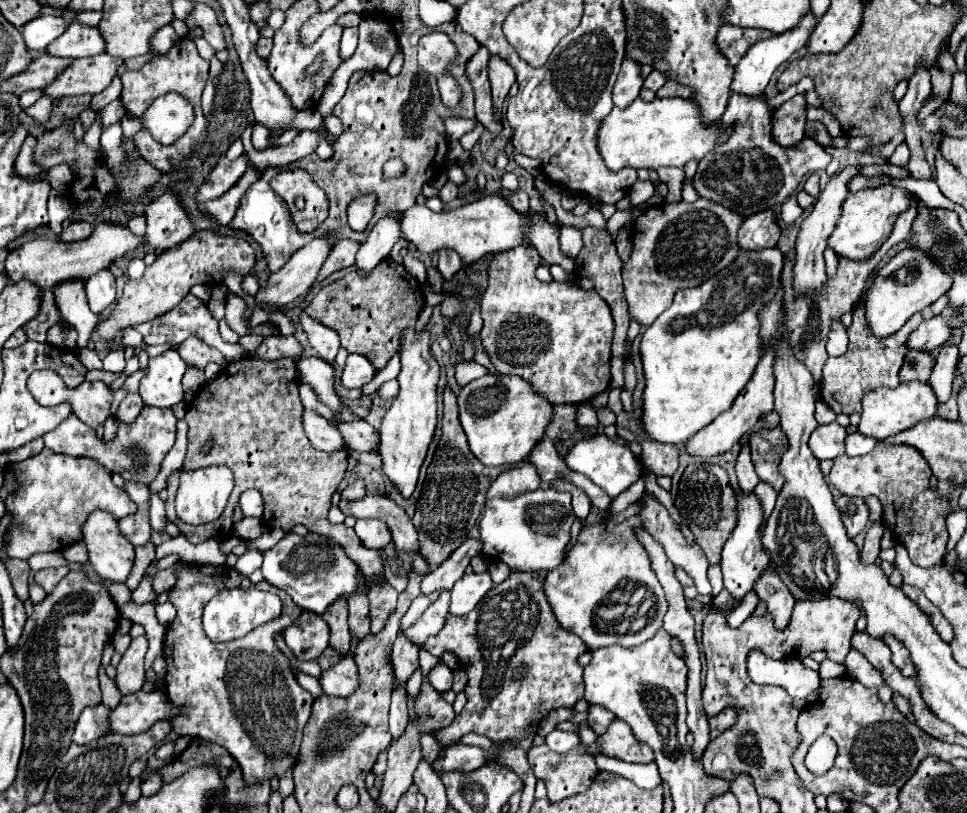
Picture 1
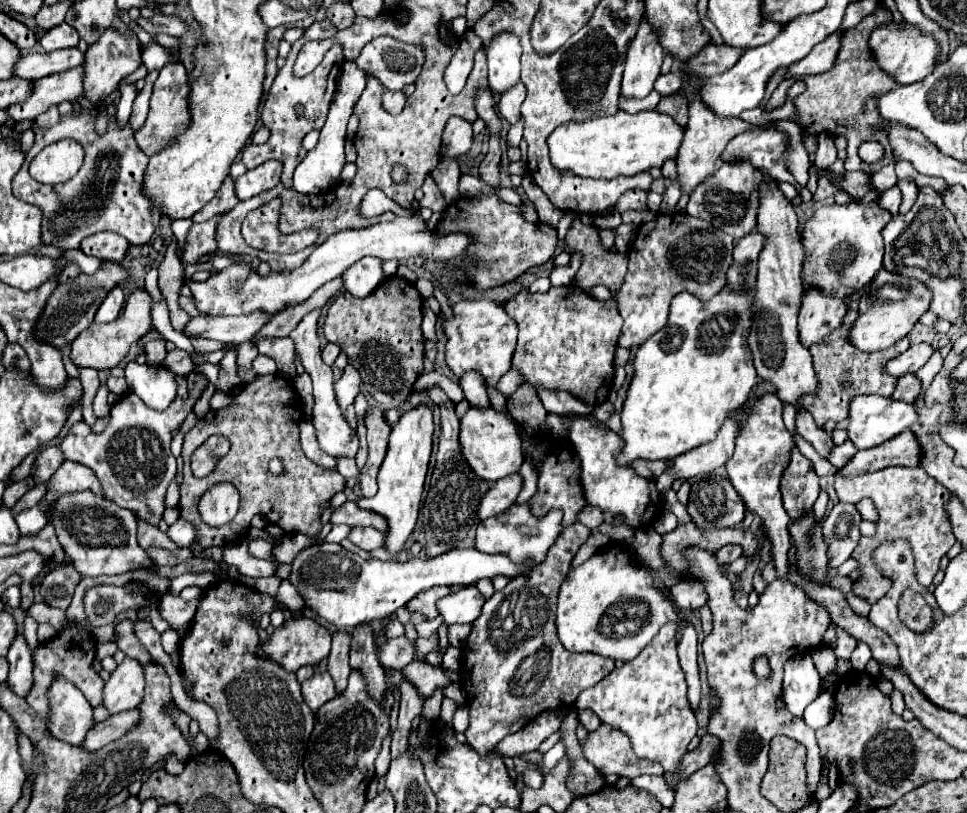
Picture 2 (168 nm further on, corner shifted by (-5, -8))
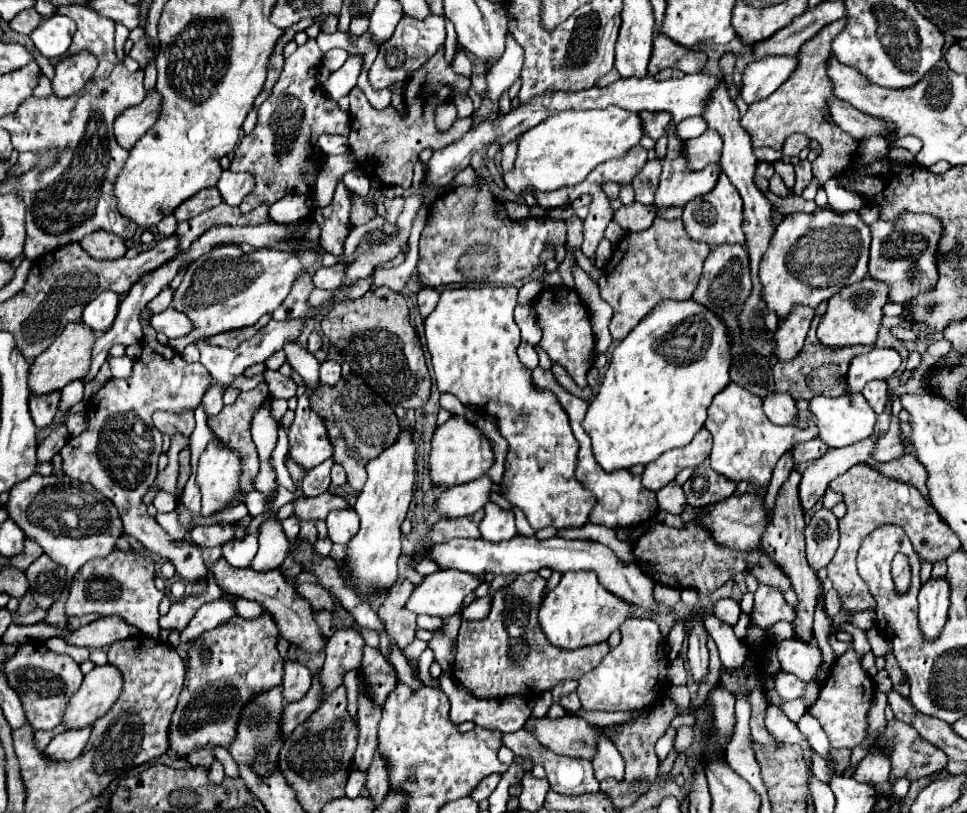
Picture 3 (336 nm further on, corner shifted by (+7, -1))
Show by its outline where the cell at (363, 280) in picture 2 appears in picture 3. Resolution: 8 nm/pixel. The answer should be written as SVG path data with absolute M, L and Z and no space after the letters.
M336 263L330 267L320 267L314 273L314 287L318 289L338 289L346 279L348 263Z

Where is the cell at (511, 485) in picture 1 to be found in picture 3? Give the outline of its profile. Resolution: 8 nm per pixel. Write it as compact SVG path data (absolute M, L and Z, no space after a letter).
M488 475L478 477L466 485L456 485L438 495L438 513L444 517L464 517L480 511L490 501L492 479Z

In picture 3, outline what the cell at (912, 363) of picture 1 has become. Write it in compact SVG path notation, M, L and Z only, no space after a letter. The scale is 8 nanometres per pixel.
M884 379L880 381L870 381L864 389L862 395L866 397L866 401L870 401L870 407L880 415L884 411L884 407L888 405L888 383Z

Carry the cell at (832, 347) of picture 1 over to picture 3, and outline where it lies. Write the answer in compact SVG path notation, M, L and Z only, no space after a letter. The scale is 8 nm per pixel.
M796 305L790 315L780 323L776 339L776 357L780 361L790 361L804 345L804 337L810 329L810 323L816 315L816 309L806 305Z

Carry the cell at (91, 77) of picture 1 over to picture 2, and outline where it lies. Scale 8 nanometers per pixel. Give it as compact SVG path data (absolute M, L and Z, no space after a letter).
M72 68L66 72L58 72L54 76L44 76L34 82L34 88L30 96L20 102L12 104L8 110L8 116L14 122L20 120L34 120L38 114L46 112L52 104L60 102L76 102L82 96L82 68Z

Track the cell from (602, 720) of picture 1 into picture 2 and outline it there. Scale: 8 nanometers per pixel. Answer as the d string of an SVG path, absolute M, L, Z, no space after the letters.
M578 710L578 720L580 720L580 724L582 724L586 730L590 730L590 732L602 724L602 722L598 720L598 716L596 716L594 712L590 712L590 710Z

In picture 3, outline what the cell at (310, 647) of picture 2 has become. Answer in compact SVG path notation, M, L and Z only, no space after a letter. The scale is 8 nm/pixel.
M262 613L258 619L234 617L232 621L200 635L202 645L210 647L210 661L200 659L196 647L190 649L190 671L170 725L170 747L178 751L180 757L202 745L230 745L242 705L254 693L282 683L284 661L278 655L278 637L280 631L270 613Z

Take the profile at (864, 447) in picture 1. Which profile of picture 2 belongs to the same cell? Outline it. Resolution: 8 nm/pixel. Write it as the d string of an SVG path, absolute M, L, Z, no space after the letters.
M846 440L844 444L840 444L840 446L834 446L832 450L830 450L830 456L826 456L828 458L828 462L834 466L834 468L842 468L844 464L848 464L850 460L852 460L852 456L858 452L858 448L850 442L850 440Z

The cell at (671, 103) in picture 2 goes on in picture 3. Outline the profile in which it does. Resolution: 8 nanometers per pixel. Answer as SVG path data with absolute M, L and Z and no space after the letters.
M642 111L640 117L642 117L642 125L644 125L644 129L646 129L646 135L652 137L654 141L658 141L658 139L664 135L666 125L672 121L670 113L666 113L666 111L662 111L662 113Z

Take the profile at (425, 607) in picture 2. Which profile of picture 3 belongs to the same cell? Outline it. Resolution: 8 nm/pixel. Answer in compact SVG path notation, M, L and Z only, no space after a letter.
M404 579L390 589L390 595L378 607L378 615L386 623L386 629L380 635L382 655L388 653L390 643L396 643L400 649L404 649L416 639L416 615L406 609L406 601L412 595L412 591L414 591L414 583Z

